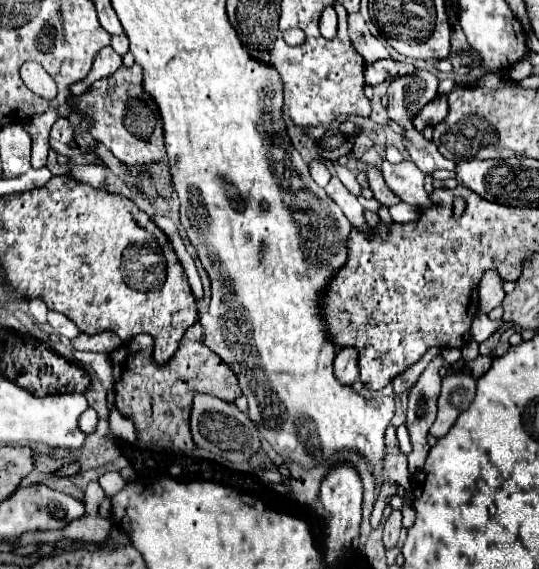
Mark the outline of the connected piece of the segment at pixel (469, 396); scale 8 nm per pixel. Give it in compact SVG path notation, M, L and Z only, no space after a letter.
M465 373L447 375L443 379L441 395L439 395L439 413L435 423L431 425L433 437L443 437L449 433L457 417L471 405L475 397L475 379Z

